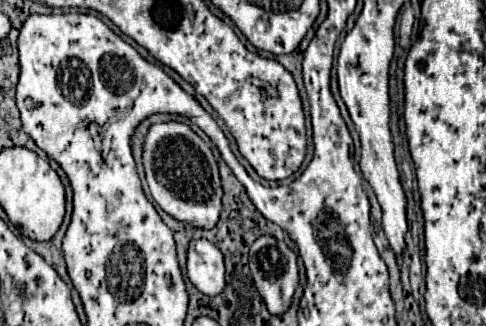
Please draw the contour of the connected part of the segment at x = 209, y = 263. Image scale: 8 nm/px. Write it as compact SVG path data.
M191 240L187 250L187 276L207 296L217 296L225 288L225 266L221 250L205 240Z

